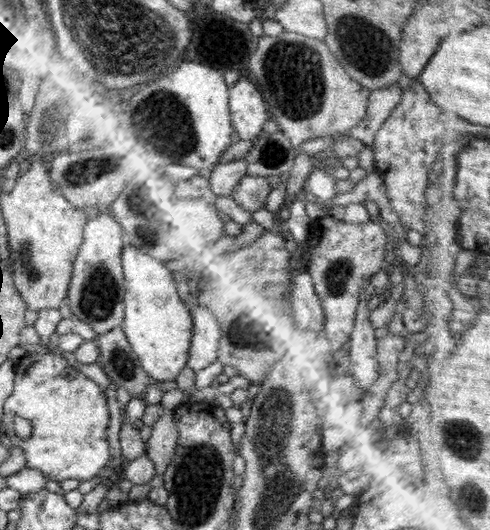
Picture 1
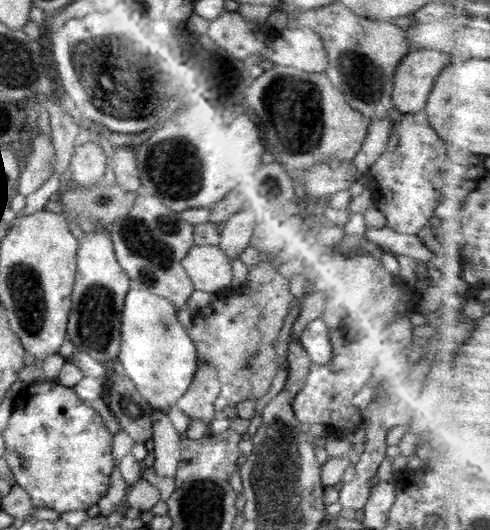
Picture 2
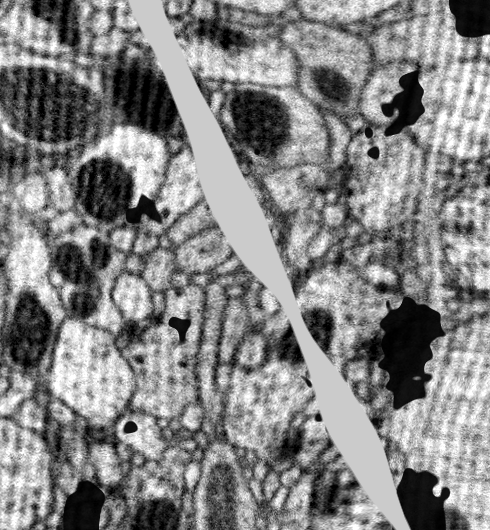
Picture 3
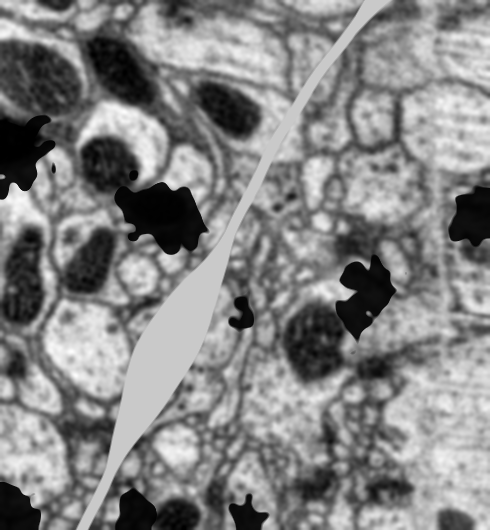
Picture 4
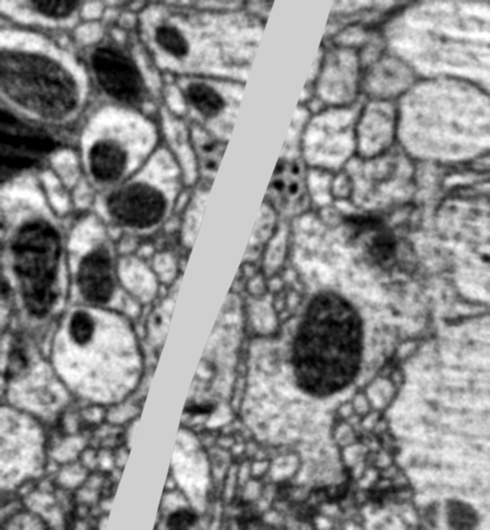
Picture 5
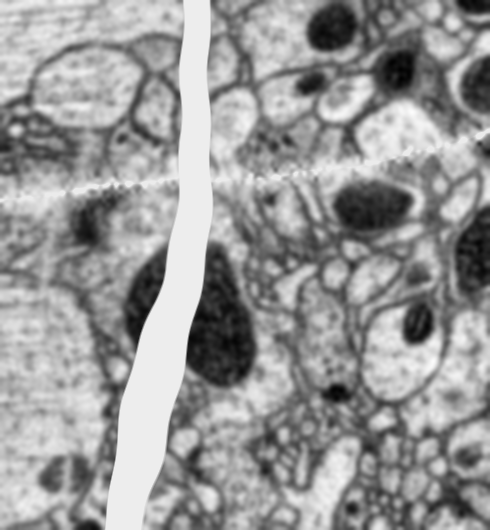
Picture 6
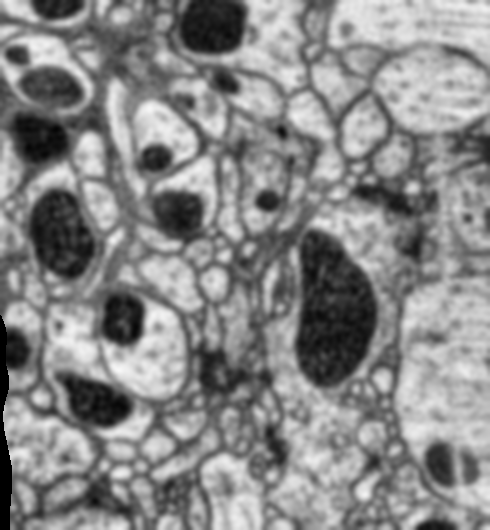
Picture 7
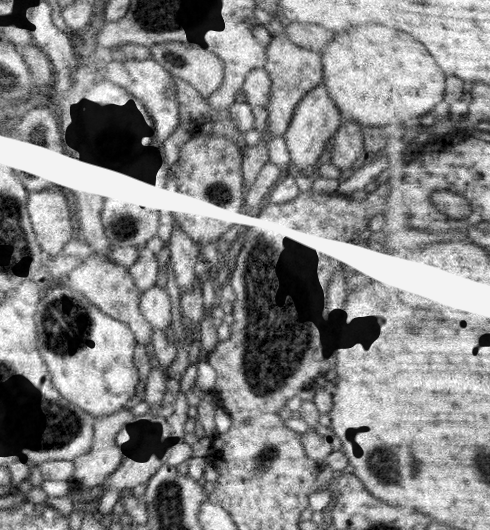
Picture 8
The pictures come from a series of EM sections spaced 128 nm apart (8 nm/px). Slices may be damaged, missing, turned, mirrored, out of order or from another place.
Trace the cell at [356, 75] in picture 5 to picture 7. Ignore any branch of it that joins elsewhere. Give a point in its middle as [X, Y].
[338, 88]

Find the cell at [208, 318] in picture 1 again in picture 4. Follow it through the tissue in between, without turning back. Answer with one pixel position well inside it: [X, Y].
[179, 444]

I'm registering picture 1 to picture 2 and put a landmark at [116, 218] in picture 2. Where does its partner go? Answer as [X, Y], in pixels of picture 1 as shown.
[118, 184]

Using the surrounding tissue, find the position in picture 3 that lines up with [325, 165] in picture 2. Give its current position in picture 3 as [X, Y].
[302, 178]

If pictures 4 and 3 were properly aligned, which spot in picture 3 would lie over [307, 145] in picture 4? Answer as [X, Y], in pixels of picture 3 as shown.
[316, 137]

